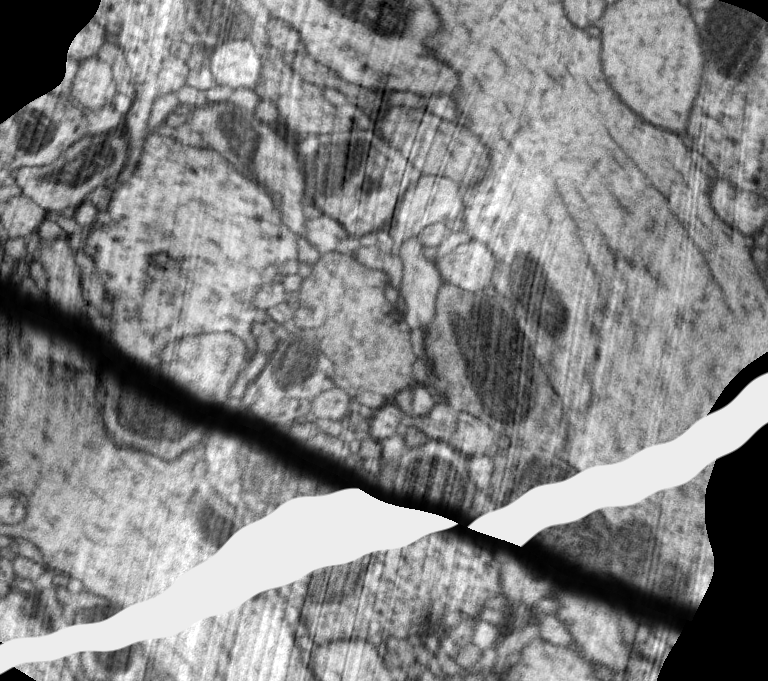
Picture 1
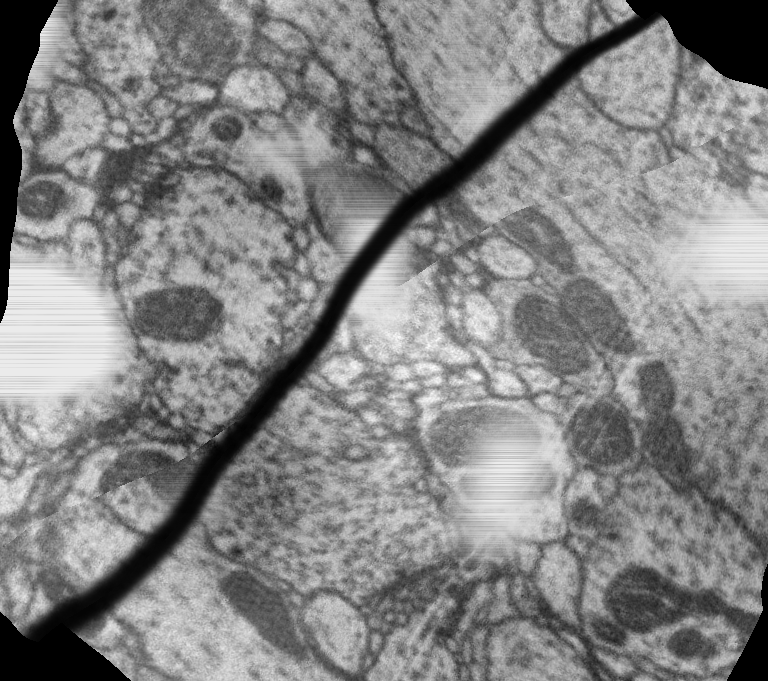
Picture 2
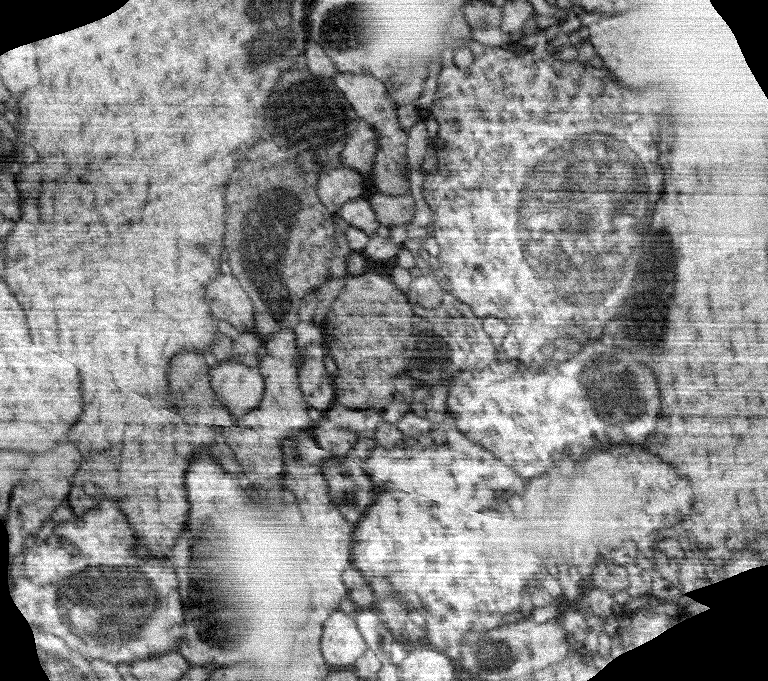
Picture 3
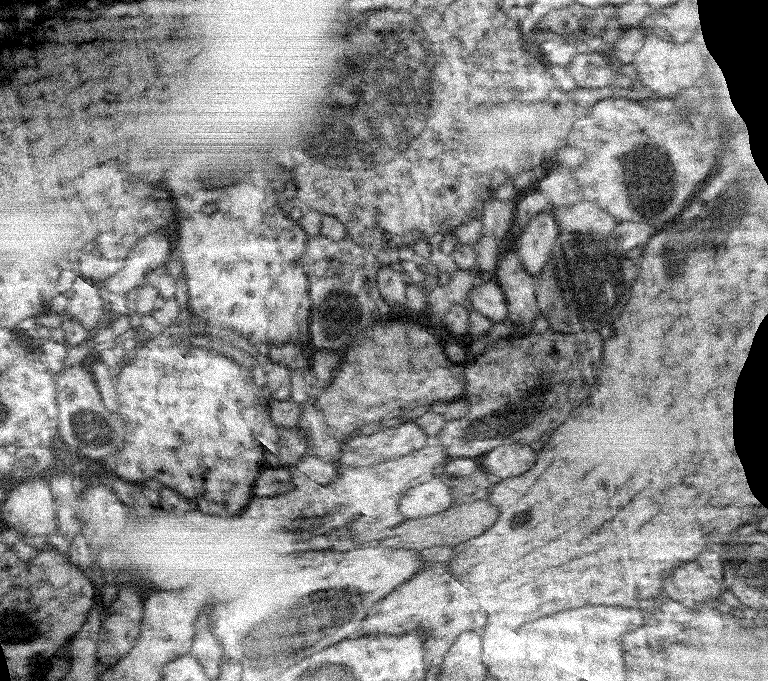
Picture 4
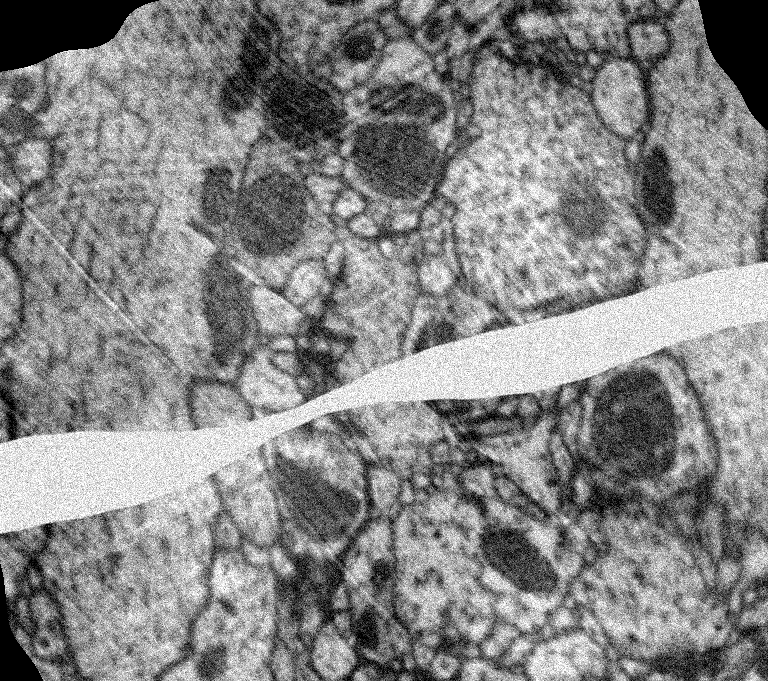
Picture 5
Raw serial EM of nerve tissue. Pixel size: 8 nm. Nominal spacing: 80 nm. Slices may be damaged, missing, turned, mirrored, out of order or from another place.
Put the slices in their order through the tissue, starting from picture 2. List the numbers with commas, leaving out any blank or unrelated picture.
2, 5, 1, 3, 4

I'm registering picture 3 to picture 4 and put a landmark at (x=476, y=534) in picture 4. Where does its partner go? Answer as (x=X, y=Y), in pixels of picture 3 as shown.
(x=166, y=370)

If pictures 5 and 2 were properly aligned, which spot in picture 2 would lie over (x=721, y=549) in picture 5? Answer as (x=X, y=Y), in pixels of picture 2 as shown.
(x=26, y=470)

